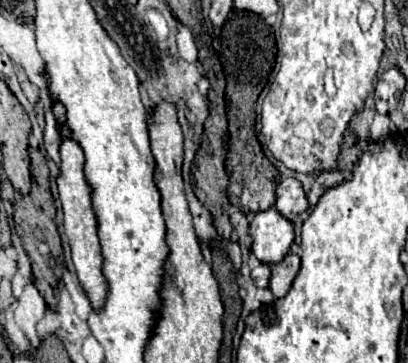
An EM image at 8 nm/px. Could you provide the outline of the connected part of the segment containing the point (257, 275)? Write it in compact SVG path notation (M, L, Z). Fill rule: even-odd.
M260 264L258 268L252 270L252 280L256 282L258 288L268 288L270 282L270 268L266 264Z

